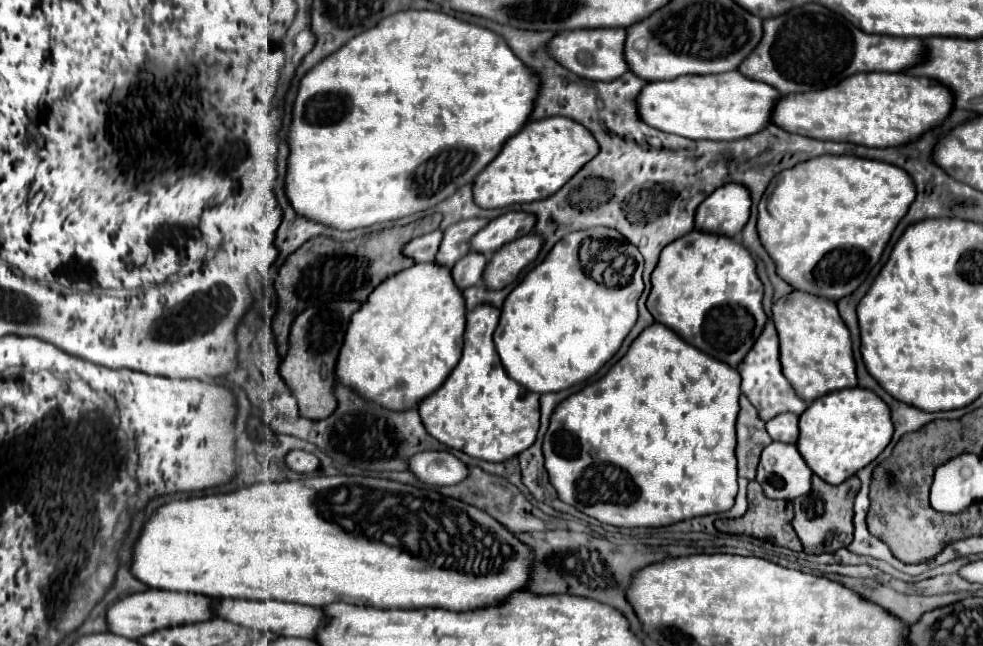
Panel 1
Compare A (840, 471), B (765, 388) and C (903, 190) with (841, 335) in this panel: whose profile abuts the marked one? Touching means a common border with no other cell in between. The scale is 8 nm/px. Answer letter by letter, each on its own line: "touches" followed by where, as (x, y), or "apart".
A: touches (832, 391)
B: touches (781, 364)
C: touches (815, 294)

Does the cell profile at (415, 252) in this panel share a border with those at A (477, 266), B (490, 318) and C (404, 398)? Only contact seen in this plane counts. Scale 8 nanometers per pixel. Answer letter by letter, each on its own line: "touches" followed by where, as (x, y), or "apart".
A: apart
B: apart
C: touches (424, 261)

